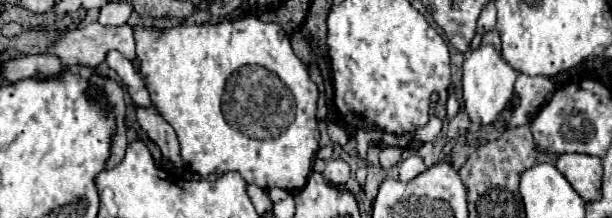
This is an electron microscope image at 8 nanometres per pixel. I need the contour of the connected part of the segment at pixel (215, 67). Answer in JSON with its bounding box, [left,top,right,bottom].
[136,17,320,191]

